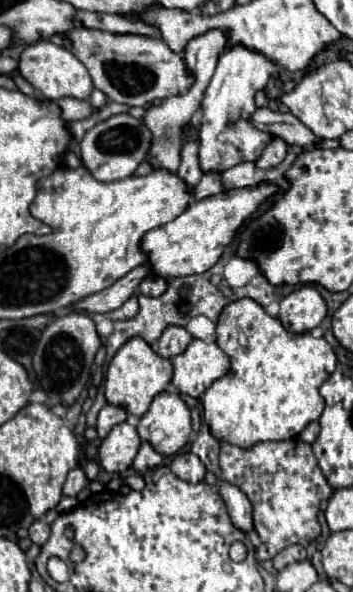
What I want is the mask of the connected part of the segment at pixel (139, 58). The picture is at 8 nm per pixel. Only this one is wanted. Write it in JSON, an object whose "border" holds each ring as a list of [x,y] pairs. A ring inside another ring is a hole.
{"border":[[[76,28],[66,32],[72,40],[72,52],[88,68],[94,88],[102,90],[110,100],[128,106],[146,106],[152,100],[180,96],[192,86],[192,76],[184,68],[184,54],[172,52],[158,38],[138,34],[110,34],[102,30]]]}

